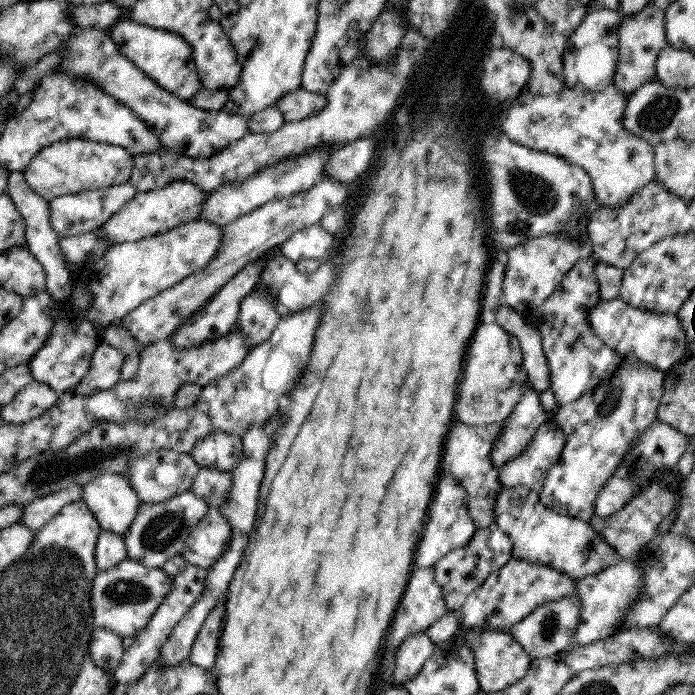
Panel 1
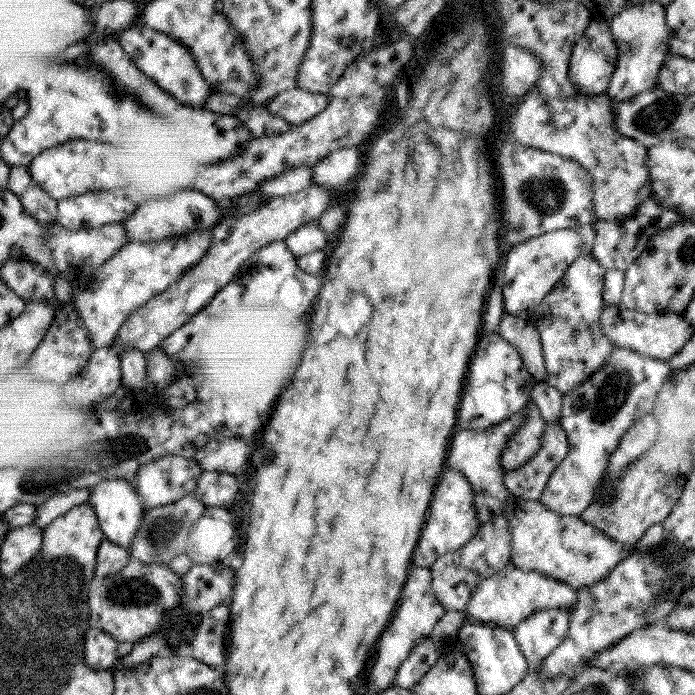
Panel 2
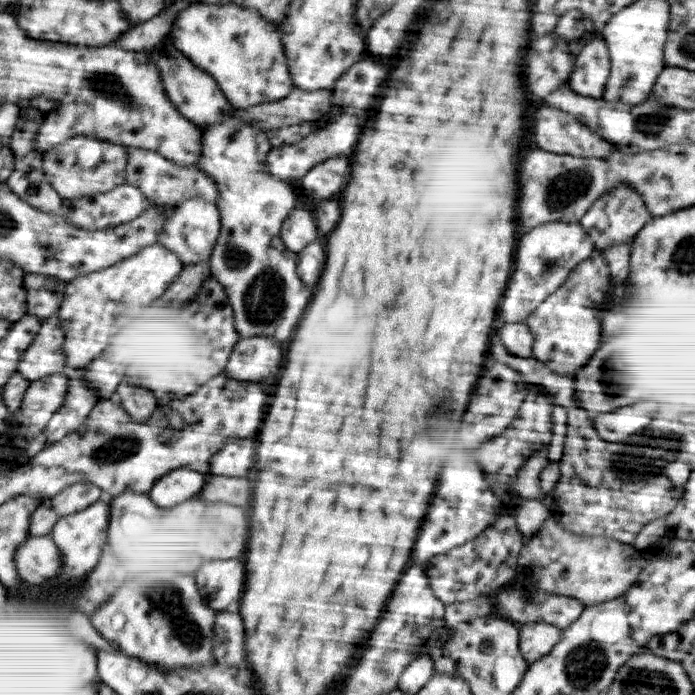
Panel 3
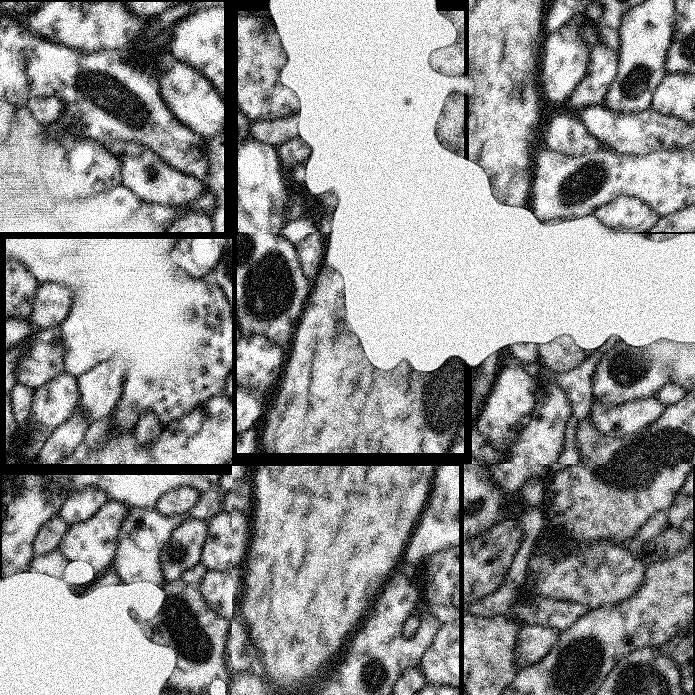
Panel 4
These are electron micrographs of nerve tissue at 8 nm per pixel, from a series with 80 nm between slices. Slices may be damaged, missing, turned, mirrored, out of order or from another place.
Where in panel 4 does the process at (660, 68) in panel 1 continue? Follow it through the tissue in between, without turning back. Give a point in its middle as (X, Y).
(684, 97)

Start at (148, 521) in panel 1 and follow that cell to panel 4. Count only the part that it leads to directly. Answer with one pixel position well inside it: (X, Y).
(184, 551)

